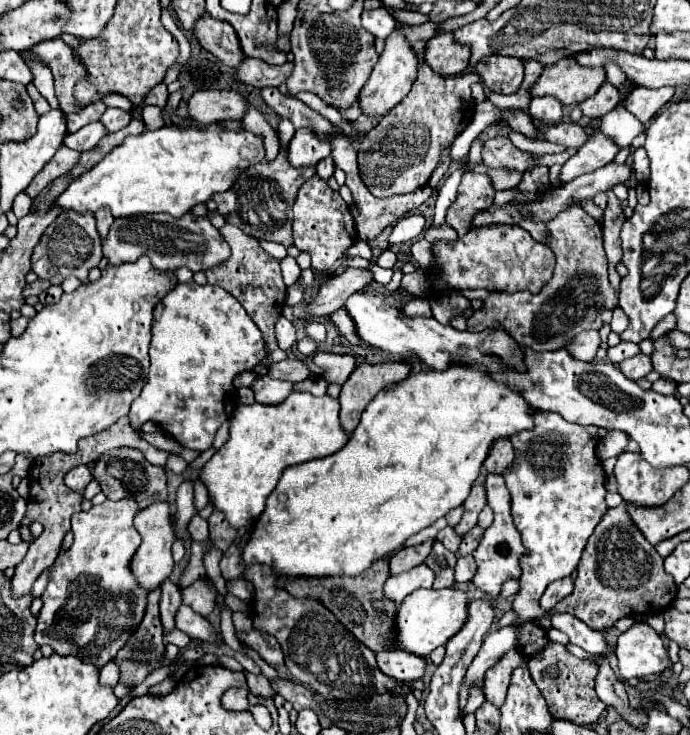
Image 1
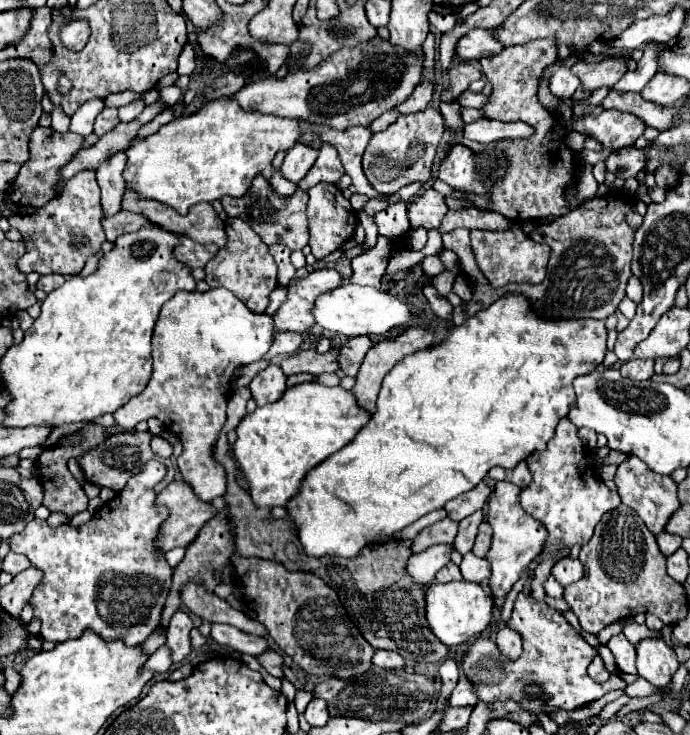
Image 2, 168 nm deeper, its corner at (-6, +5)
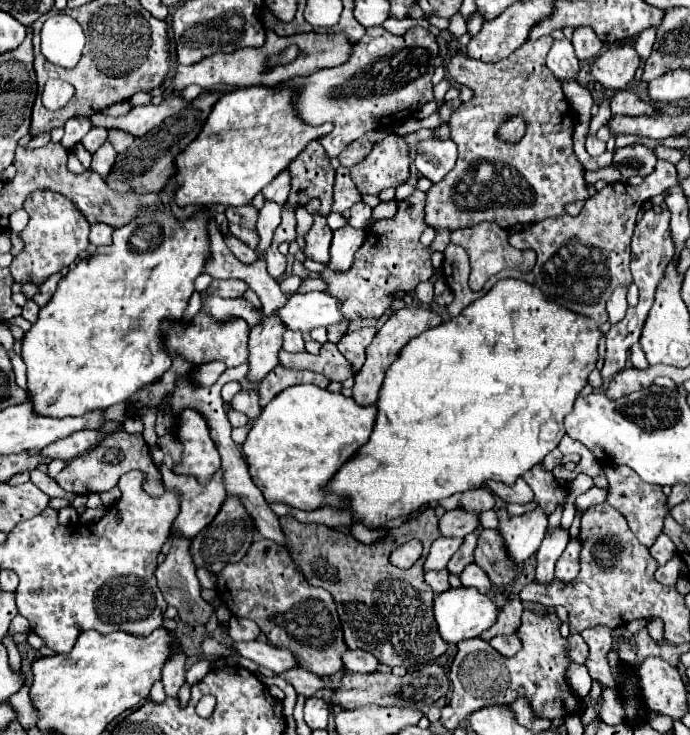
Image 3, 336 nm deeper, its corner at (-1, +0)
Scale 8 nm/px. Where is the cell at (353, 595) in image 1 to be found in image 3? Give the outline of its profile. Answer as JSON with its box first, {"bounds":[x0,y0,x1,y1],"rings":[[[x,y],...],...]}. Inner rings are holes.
{"bounds":[279,508,447,672],"rings":[[[427,508],[417,520],[405,522],[403,526],[391,530],[383,540],[367,546],[351,534],[343,534],[335,528],[303,524],[291,516],[283,516],[279,520],[285,534],[285,548],[289,550],[293,562],[301,568],[307,582],[311,586],[325,588],[335,598],[347,646],[351,650],[359,648],[371,652],[381,664],[391,668],[403,666],[409,672],[435,662],[447,650],[433,618],[435,592],[423,580],[423,562],[433,540],[441,536],[437,522],[439,518],[435,516],[435,510]],[[413,538],[423,544],[421,558],[413,564],[413,568],[403,570],[393,566],[389,562],[389,554]]]}

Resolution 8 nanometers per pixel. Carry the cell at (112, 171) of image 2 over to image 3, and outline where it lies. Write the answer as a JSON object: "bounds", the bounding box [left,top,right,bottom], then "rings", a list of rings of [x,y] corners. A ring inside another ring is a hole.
{"bounds":[91,140,117,178],"rings":[[[107,140],[95,154],[92,155],[91,170],[95,170],[101,178],[107,178],[107,174],[111,174],[111,166],[115,164],[117,152],[113,148],[113,144]]]}

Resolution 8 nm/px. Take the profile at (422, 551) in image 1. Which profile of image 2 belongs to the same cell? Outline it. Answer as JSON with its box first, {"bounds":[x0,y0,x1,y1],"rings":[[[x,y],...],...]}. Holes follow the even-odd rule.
{"bounds":[414,517,458,553],"rings":[[[450,517],[428,525],[416,539],[414,539],[414,553],[420,553],[424,549],[428,549],[430,545],[438,545],[438,543],[448,543],[454,541],[458,533],[458,521],[452,521]]]}

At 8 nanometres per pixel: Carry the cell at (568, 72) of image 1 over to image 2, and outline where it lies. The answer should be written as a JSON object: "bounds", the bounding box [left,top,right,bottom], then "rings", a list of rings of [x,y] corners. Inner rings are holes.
{"bounds":[574,57,628,91],"rings":[[[608,57],[598,63],[580,61],[574,65],[574,69],[582,81],[582,87],[586,91],[594,91],[598,87],[612,87],[614,83],[618,83],[620,77],[628,71],[628,61],[614,57]]]}

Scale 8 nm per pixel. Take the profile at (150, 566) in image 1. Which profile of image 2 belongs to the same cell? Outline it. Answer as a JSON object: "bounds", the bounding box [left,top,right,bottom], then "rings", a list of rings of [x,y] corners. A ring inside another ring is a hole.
{"bounds":[156,481,218,553],"rings":[[[172,481],[156,499],[170,509],[170,517],[156,539],[156,545],[164,553],[174,547],[188,547],[198,531],[218,513],[212,503],[200,501],[186,481]]]}

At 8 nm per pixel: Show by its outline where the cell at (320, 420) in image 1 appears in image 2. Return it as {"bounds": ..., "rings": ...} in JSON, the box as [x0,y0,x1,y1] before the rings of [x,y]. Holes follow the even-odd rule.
{"bounds":[234,383,370,505],"rings":[[[300,383],[284,391],[284,395],[276,403],[268,403],[264,407],[256,407],[254,413],[248,413],[238,425],[238,441],[234,443],[234,459],[244,471],[250,483],[250,495],[256,505],[286,505],[292,497],[300,493],[302,479],[310,469],[320,465],[332,453],[340,451],[348,445],[356,433],[370,421],[370,413],[362,409],[352,391],[342,387],[328,387],[322,383]]]}

